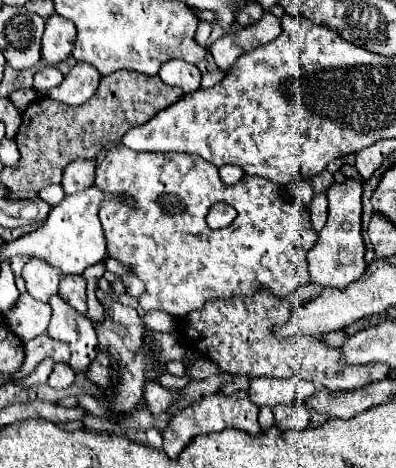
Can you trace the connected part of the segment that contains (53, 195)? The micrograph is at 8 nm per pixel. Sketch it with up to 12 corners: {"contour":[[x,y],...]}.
{"contour":[[60,185],[44,187],[38,197],[50,207],[62,203],[64,191]]}

